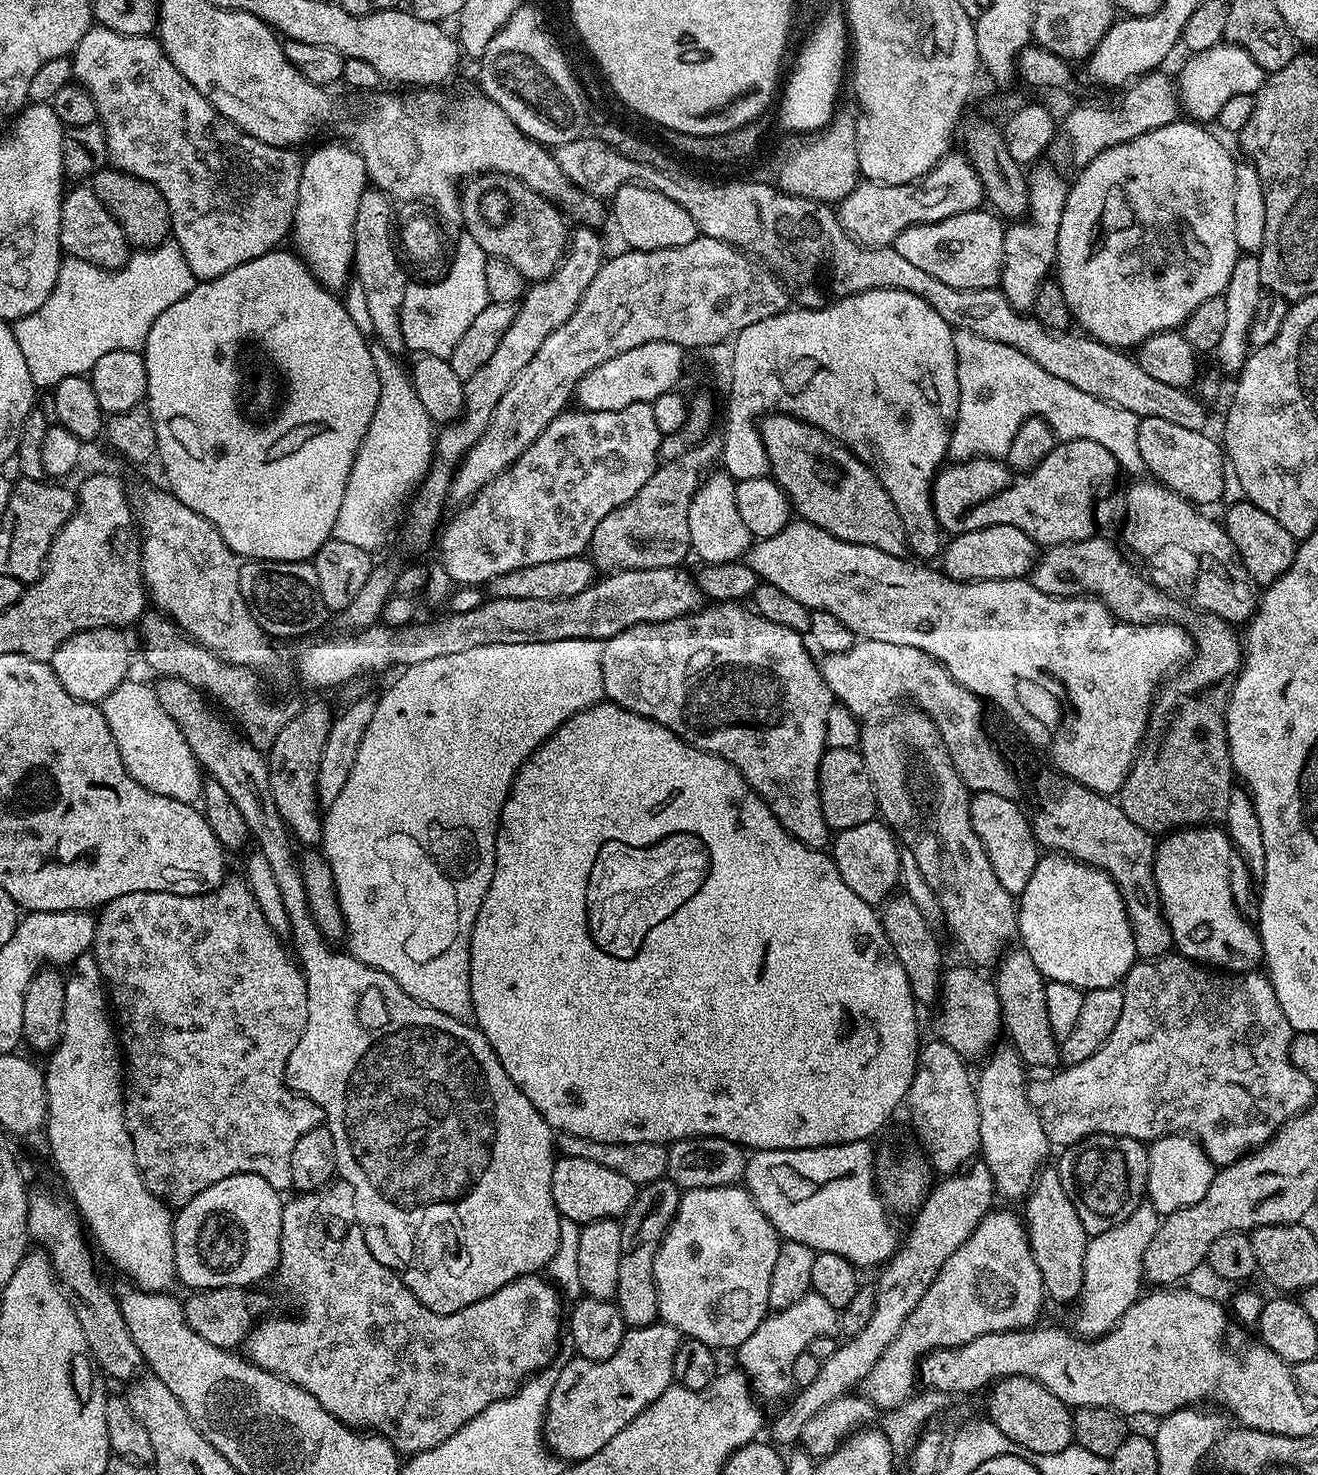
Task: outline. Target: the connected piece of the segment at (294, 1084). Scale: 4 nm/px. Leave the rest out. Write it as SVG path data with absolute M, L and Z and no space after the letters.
M169 676L157 679L155 682L157 684L154 684L154 691L162 710L166 710L166 714L170 714L170 718L182 730L182 734L186 738L190 750L196 755L196 761L199 762L201 769L211 779L222 782L226 794L230 794L234 806L238 806L242 818L246 818L249 837L253 841L256 839L255 847L262 854L266 854L266 862L270 862L270 870L278 882L278 890L282 893L282 906L286 906L288 915L290 937L292 936L292 942L296 946L294 954L298 959L301 972L304 973L306 998L308 999L306 1030L302 1034L302 1038L298 1038L298 1046L294 1046L294 1050L290 1050L290 1058L286 1062L284 1071L284 1081L292 1091L297 1092L299 1096L310 1098L324 1112L326 1127L334 1138L338 1176L342 1179L348 1176L350 1186L356 1187L356 1213L359 1220L364 1220L363 1233L370 1254L382 1266L386 1266L390 1271L396 1273L400 1281L418 1298L418 1302L422 1302L422 1306L443 1316L454 1314L458 1310L494 1294L494 1290L506 1286L518 1276L531 1276L547 1269L548 1263L554 1258L554 1250L558 1250L560 1241L558 1230L562 1219L560 1212L554 1206L552 1197L552 1175L558 1159L557 1153L554 1151L553 1128L545 1122L542 1114L538 1114L538 1110L534 1110L530 1098L526 1098L526 1094L522 1094L522 1090L510 1078L510 1074L506 1074L506 1070L502 1070L502 1062L498 1062L490 1042L481 1034L479 1028L458 1022L438 1010L420 1004L414 998L410 998L410 994L406 994L402 990L402 986L398 986L398 982L394 982L394 978L390 978L390 974L382 974L382 970L366 966L361 960L355 960L347 951L335 952L332 949L335 947L324 939L323 934L318 930L318 922L314 922L310 902L306 898L304 879L300 874L298 855L296 856L295 850L292 849L293 837L285 827L284 820L278 814L278 808L274 806L274 790L270 788L270 770L265 753L253 746L250 741L245 740L243 735L213 707L209 697L194 686Z

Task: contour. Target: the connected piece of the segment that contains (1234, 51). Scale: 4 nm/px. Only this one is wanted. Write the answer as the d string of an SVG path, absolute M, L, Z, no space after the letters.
M1221 42L1215 44L1210 50L1191 53L1189 60L1180 68L1180 77L1175 77L1176 94L1180 97L1181 109L1193 121L1215 121L1218 110L1234 94L1255 94L1264 87L1266 73L1246 50L1242 50L1237 44Z

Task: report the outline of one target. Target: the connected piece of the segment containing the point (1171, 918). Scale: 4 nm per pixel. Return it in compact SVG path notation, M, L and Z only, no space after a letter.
M1220 826L1185 828L1173 831L1161 840L1164 841L1156 844L1154 882L1158 886L1160 905L1170 926L1175 951L1201 966L1211 966L1216 970L1251 972L1259 969L1264 958L1259 931L1244 919L1230 894L1225 829Z

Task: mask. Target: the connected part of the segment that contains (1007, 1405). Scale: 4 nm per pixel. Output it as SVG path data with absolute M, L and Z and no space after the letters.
M1003 1376L987 1389L987 1419L1028 1454L1058 1454L1073 1447L1072 1412L1046 1386L1025 1376Z

